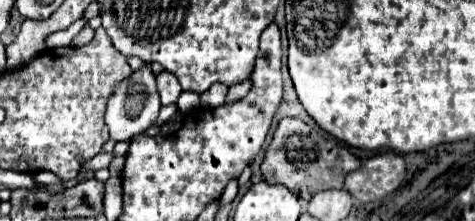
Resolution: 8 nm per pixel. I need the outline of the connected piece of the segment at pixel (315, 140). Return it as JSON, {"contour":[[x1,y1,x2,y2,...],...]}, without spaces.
{"contour":[[298,117,280,119,274,139,266,149,264,161,260,165,266,183,282,183,300,199,310,201,312,195,326,189,340,189,344,185,346,173,360,167,360,159,352,155,342,143,330,139,328,135,312,129]]}

